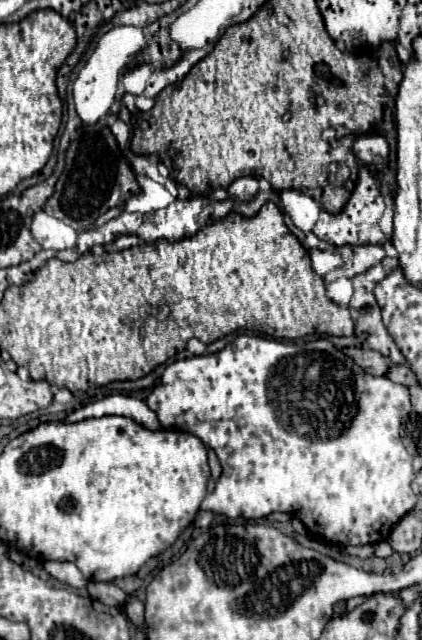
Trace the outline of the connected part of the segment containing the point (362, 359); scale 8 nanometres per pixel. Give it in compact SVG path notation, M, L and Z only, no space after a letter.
M348 348L344 352L350 358L354 358L354 362L372 376L386 376L390 372L390 368L394 366L380 352L370 352L370 350L362 350L362 348Z

